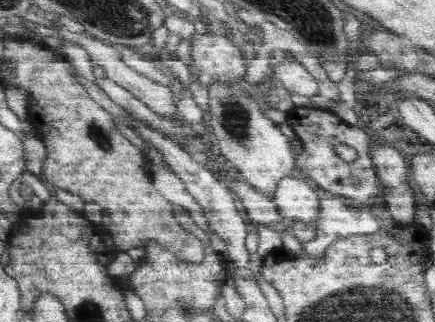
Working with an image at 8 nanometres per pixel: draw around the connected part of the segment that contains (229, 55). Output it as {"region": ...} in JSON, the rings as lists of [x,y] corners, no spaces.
{"region":[[[194,33],[189,40],[192,62],[187,65],[193,80],[198,79],[202,86],[208,89],[212,80],[231,80],[238,84],[238,78],[246,74],[245,58],[247,51],[238,48],[229,36],[212,33]]]}

